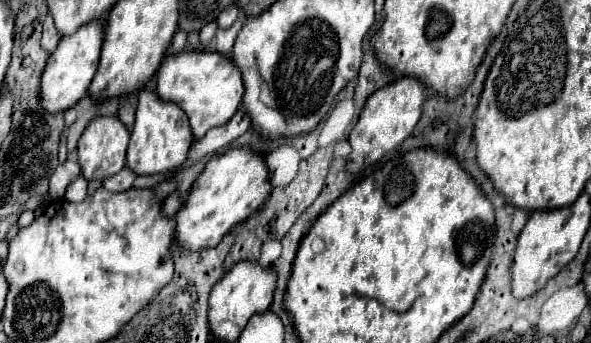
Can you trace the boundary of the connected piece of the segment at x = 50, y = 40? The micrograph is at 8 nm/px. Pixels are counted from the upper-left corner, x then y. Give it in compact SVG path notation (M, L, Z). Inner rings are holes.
M47 16L45 18L45 24L43 24L43 38L41 38L41 48L45 48L49 54L57 48L57 44L59 44L59 32L57 32L57 28L55 28L55 24L53 24L53 18L51 16Z

